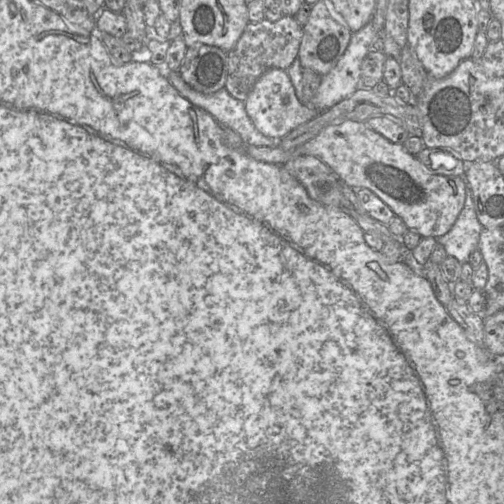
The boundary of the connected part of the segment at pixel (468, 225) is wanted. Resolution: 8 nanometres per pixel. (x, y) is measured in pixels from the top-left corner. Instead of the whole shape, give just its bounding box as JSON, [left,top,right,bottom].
[437,181,483,264]

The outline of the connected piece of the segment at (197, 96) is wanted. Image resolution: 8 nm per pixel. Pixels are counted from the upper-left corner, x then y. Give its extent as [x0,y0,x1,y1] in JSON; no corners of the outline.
[166,71,280,147]

